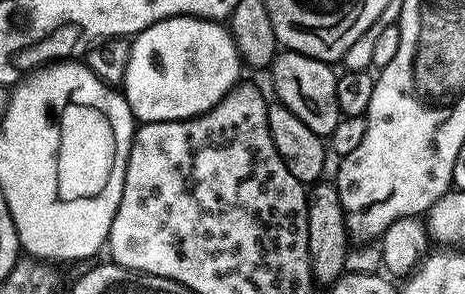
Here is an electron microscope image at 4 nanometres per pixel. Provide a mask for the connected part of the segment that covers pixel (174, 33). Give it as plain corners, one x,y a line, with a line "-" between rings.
168,17
132,38
123,80
125,101
138,122
184,121
216,107
238,82
243,62
224,24
200,17

